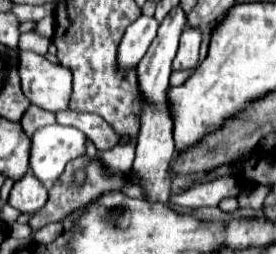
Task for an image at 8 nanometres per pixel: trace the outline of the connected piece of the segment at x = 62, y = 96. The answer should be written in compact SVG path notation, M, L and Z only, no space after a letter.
M18 49L18 75L24 95L30 103L46 111L64 111L70 103L72 75L66 67L50 63L46 57L34 51Z

